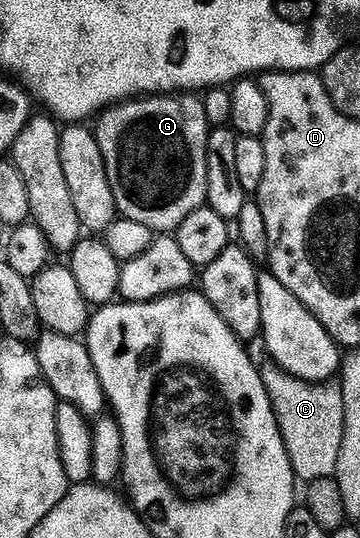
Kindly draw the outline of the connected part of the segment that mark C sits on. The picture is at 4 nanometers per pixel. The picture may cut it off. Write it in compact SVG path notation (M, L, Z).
M271 360L265 363L260 366L262 384L266 384L292 471L304 484L333 477L344 439L344 401L339 385L335 381L307 382L298 376L290 376L290 372Z

